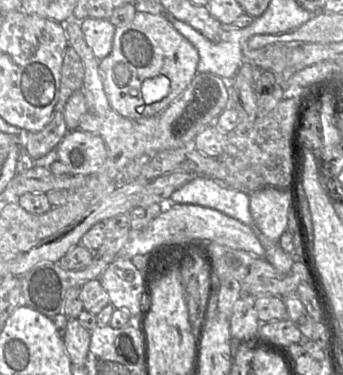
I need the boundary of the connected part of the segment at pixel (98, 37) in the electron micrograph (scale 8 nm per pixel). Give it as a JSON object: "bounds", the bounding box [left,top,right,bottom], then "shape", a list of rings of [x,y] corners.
{"bounds":[80,18,115,60],"shape":[[[86,18],[80,23],[80,28],[87,45],[94,56],[102,60],[112,50],[115,26],[108,19]]]}

